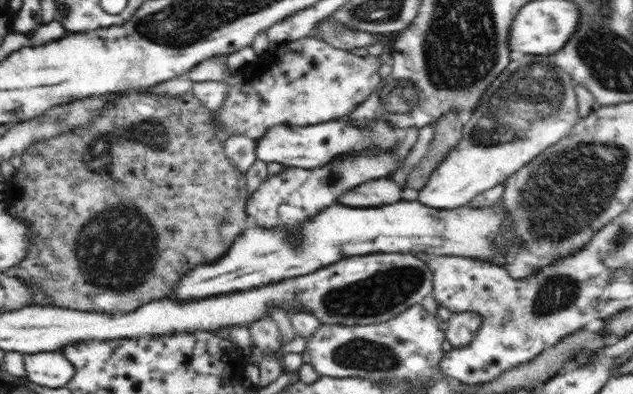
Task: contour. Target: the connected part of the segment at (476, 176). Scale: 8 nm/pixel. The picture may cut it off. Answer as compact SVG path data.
M511 52L509 56L508 67L496 77L496 81L488 85L488 91L484 91L475 110L465 117L463 138L431 171L425 186L418 190L419 203L440 210L469 206L477 195L500 185L510 174L517 172L548 146L566 138L579 121L575 82L559 68L556 71L557 68L549 57L515 52Z

